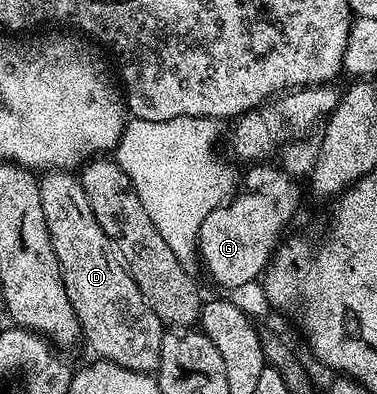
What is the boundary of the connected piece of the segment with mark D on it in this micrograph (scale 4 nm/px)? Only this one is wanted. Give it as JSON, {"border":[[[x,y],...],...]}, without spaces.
{"border":[[[68,170],[45,171],[39,182],[46,230],[50,230],[50,242],[66,286],[66,298],[70,298],[70,306],[74,306],[83,339],[88,339],[89,346],[101,360],[109,360],[126,370],[155,373],[160,365],[165,325],[144,301],[144,295],[106,230],[98,226],[86,190]]]}

